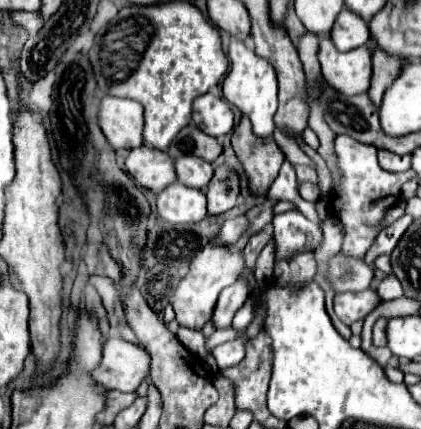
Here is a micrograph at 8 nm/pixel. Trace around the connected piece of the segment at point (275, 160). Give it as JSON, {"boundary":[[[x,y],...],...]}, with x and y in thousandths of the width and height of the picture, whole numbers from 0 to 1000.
{"boundary":[[[587,270],[572,275],[563,303],[549,312],[549,340],[582,392],[591,415],[591,443],[610,462],[629,462],[639,434],[663,406],[663,392],[677,373],[667,345],[644,326],[610,326],[596,308],[596,284]]]}

